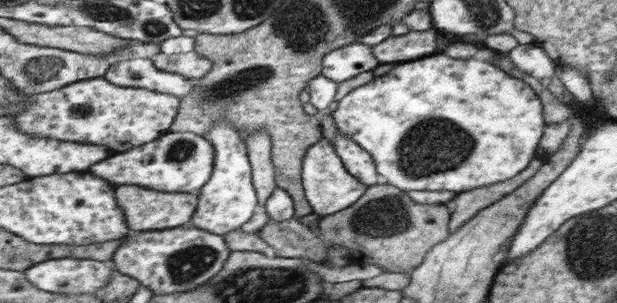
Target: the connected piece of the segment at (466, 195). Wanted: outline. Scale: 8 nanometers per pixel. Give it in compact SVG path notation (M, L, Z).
M533 158L529 162L529 166L515 174L514 178L489 184L485 188L479 187L471 191L456 193L449 202L449 206L452 208L450 231L455 232L467 220L477 215L477 212L485 209L489 204L493 204L496 200L503 198L506 194L513 192L528 178L531 178L541 165L541 158Z

